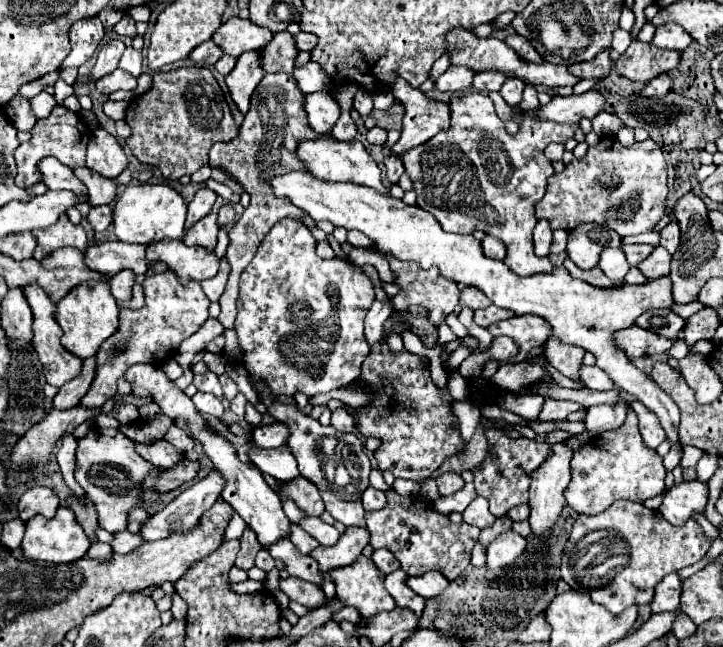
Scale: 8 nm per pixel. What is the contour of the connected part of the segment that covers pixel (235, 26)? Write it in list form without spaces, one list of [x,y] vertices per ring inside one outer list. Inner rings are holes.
[[[240,17],[228,19],[220,27],[220,31],[216,31],[216,35],[212,37],[212,41],[224,53],[228,53],[232,57],[242,55],[244,51],[262,49],[270,39],[272,39],[270,31],[264,31],[262,27],[258,27],[250,19],[240,19]]]

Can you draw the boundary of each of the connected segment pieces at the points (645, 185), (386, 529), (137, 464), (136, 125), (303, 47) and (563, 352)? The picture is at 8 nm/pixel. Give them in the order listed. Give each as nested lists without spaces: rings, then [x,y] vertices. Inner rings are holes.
[[[602,137],[596,147],[588,147],[588,153],[584,159],[572,159],[562,173],[554,173],[548,179],[546,195],[536,205],[536,217],[548,219],[550,229],[574,229],[582,223],[604,223],[606,227],[612,227],[618,231],[620,237],[628,235],[640,235],[652,231],[658,221],[666,215],[666,159],[660,151],[658,143],[652,139],[646,139],[642,143],[634,143],[632,147],[622,147],[616,137]],[[600,189],[606,189],[608,201],[600,197]]]
[[[394,489],[386,491],[388,505],[366,515],[366,529],[370,531],[370,545],[374,549],[388,549],[396,555],[408,575],[424,575],[426,571],[442,571],[454,581],[470,563],[470,553],[478,541],[480,529],[468,523],[452,523],[444,515],[432,511],[432,501],[422,497],[402,497]]]
[[[92,427],[86,437],[78,439],[74,477],[86,495],[96,503],[100,527],[110,533],[128,531],[128,513],[140,503],[142,483],[156,469],[158,467],[148,463],[136,451],[136,441],[128,439],[120,429]]]
[[[180,67],[176,71],[154,73],[152,77],[152,89],[134,97],[126,109],[126,123],[132,127],[126,145],[142,163],[158,167],[166,179],[192,175],[208,165],[210,147],[216,141],[228,143],[236,139],[240,127],[210,69]]]
[[[300,31],[300,33],[296,35],[296,43],[298,43],[300,51],[312,51],[312,49],[316,47],[316,43],[318,43],[318,37],[316,37],[314,33],[304,33],[304,31]]]
[[[554,337],[554,339],[548,339],[548,343],[546,343],[546,355],[554,369],[558,369],[564,377],[580,383],[580,367],[582,367],[582,359],[586,355],[584,349],[562,343],[560,339]]]

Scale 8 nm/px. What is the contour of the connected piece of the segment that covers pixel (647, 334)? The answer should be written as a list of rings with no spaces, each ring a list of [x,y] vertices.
[[[632,325],[628,329],[614,331],[614,343],[626,353],[628,359],[636,359],[642,355],[654,355],[668,351],[672,347],[672,339],[664,339],[660,335],[652,335],[652,331],[646,331],[638,325]]]

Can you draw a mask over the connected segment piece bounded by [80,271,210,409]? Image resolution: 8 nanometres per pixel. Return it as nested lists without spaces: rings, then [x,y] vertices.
[[[166,271],[144,279],[146,305],[142,309],[120,309],[120,325],[112,337],[108,337],[96,353],[96,377],[82,397],[80,407],[96,409],[108,399],[116,399],[116,381],[124,371],[136,363],[162,365],[166,359],[174,357],[180,343],[194,335],[200,325],[208,319],[208,297],[204,295],[200,283],[188,281],[182,285],[174,271]]]

